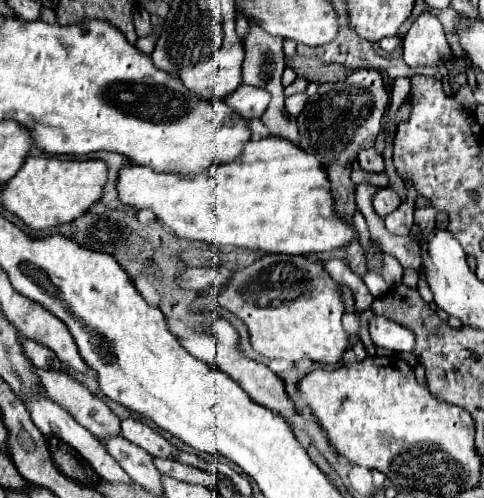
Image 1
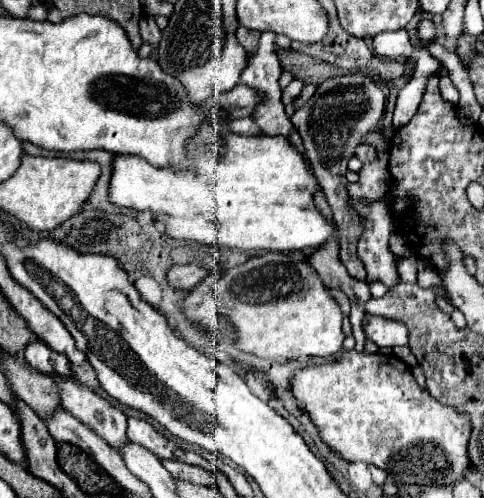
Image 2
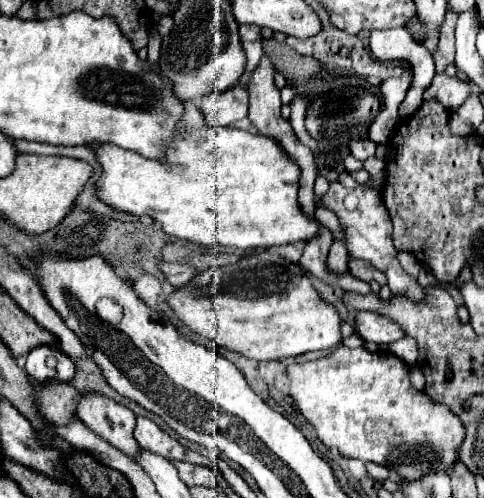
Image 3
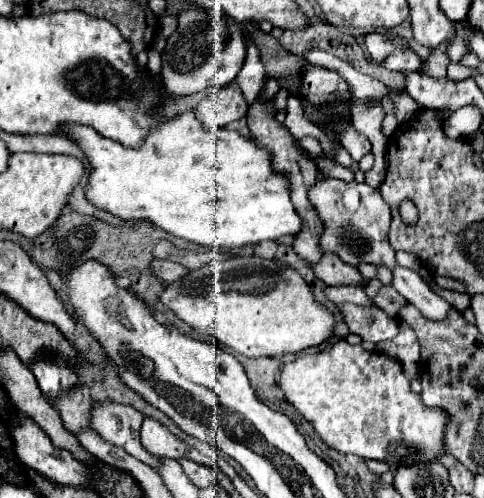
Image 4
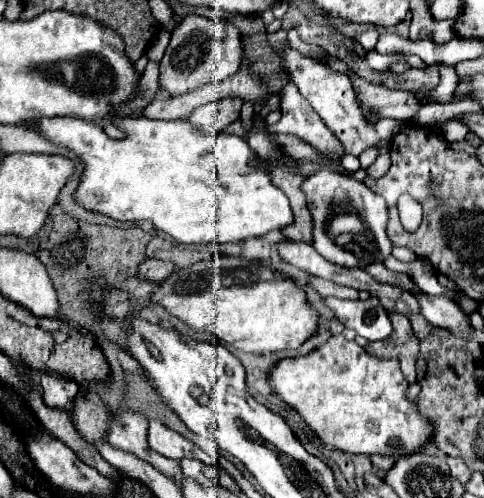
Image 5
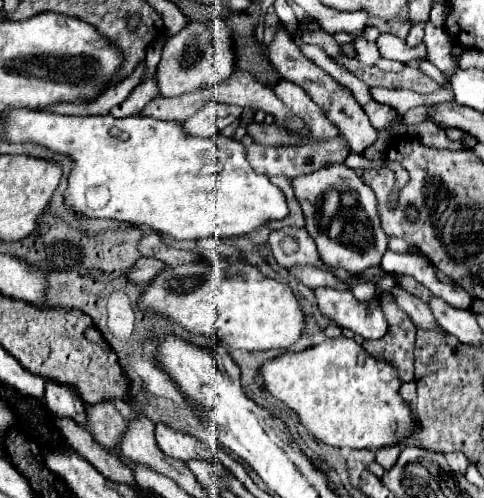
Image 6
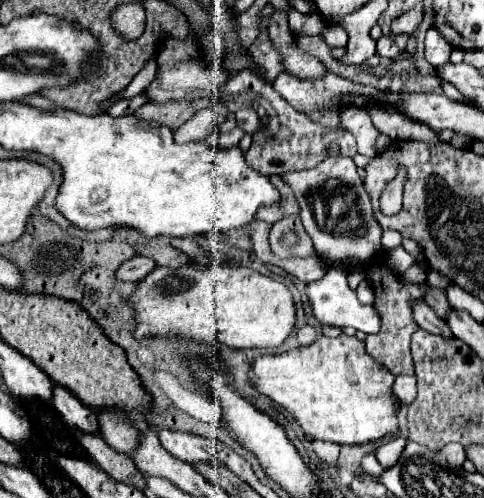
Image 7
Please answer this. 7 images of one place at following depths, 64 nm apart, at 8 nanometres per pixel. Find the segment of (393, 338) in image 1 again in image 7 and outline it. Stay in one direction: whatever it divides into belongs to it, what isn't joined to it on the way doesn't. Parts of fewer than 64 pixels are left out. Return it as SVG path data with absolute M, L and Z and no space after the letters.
M332 266L320 282L308 284L308 298L314 304L314 314L322 324L332 324L338 328L352 326L364 334L380 332L380 314L374 310L374 306L364 306L358 302L356 292L346 282L346 270L342 266Z

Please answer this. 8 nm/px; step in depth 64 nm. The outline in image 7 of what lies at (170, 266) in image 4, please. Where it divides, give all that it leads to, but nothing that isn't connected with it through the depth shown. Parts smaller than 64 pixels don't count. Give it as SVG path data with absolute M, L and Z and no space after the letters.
M136 254L134 258L130 258L128 262L124 262L124 264L118 268L118 280L138 284L144 276L148 276L148 270L154 270L154 268L156 268L156 262L152 262L152 260L146 258L146 256Z

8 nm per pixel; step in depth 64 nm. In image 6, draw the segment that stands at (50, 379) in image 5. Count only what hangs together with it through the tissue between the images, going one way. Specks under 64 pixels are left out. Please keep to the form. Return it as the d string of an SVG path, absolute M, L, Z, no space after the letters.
M46 380L46 392L44 392L46 406L56 414L56 416L68 416L78 424L84 424L84 402L72 390L68 384L60 384L54 380Z

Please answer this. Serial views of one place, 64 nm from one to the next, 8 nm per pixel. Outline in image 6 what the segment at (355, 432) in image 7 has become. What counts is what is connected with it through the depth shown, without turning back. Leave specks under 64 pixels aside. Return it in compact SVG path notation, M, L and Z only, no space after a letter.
M346 336L326 338L322 344L312 346L298 354L284 354L276 360L270 360L262 368L264 390L270 392L276 400L290 406L306 430L320 442L336 446L336 448L352 448L352 450L368 450L368 448L388 448L400 444L406 438L412 438L412 412L408 412L408 404L400 396L402 380L396 376L396 368L386 360L372 358L360 344Z

